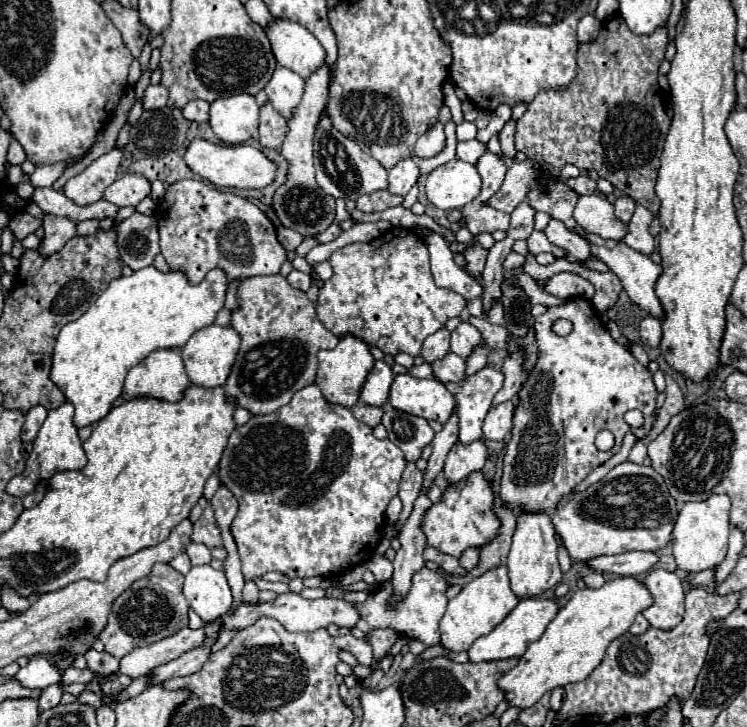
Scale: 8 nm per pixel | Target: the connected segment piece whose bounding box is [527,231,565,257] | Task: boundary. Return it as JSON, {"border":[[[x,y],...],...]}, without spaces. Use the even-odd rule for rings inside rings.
{"border":[[[533,231],[531,237],[527,239],[527,249],[531,255],[539,255],[539,253],[553,253],[555,257],[565,257],[565,253],[561,249],[557,249],[553,243],[549,243],[549,239],[541,233],[541,231]]]}

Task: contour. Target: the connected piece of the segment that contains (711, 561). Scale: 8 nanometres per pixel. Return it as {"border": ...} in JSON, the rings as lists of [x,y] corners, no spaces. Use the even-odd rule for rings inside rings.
{"border":[[[711,495],[705,501],[689,501],[679,511],[673,529],[673,553],[677,567],[689,573],[699,573],[711,569],[725,559],[727,539],[729,539],[729,509],[731,499],[727,495]]]}

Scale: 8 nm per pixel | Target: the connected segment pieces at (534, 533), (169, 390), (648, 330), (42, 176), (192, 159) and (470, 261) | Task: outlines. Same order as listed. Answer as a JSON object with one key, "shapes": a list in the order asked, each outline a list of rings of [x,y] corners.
{"shapes":[[[[525,511],[519,513],[517,531],[513,535],[507,567],[509,567],[511,589],[519,599],[539,597],[541,593],[553,589],[561,581],[563,573],[557,563],[557,541],[549,513],[525,513]]],[[[159,349],[127,373],[121,397],[127,401],[151,397],[175,403],[183,399],[183,391],[187,387],[189,377],[185,373],[179,351]]],[[[645,317],[639,325],[639,335],[643,345],[659,345],[661,343],[661,321],[655,317]]],[[[59,161],[59,163],[51,163],[51,165],[39,165],[35,169],[35,173],[29,177],[29,183],[33,187],[51,187],[61,177],[61,173],[65,171],[67,165],[69,165],[67,161]]],[[[193,139],[183,153],[187,167],[211,181],[215,187],[235,187],[235,189],[263,189],[275,179],[275,163],[269,161],[259,149],[251,145],[219,145],[205,139]]],[[[473,247],[465,251],[465,259],[467,259],[467,271],[477,277],[481,275],[483,267],[485,267],[485,259],[487,259],[487,249],[483,247]]]]}

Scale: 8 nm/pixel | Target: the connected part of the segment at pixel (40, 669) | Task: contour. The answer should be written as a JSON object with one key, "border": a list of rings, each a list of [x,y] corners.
{"border":[[[39,657],[39,659],[31,659],[27,667],[23,667],[19,673],[17,673],[17,679],[25,685],[25,687],[39,687],[39,689],[45,689],[53,683],[59,683],[61,681],[61,673],[49,665],[47,659]]]}

